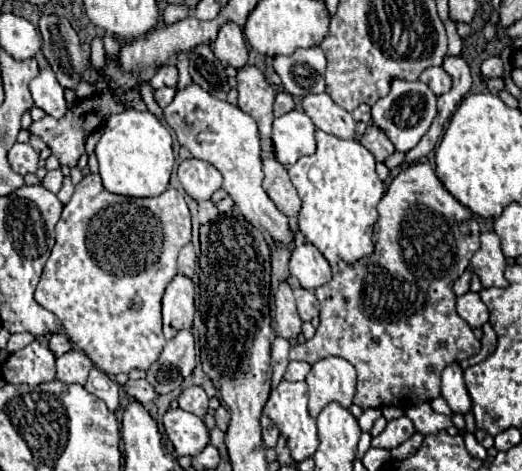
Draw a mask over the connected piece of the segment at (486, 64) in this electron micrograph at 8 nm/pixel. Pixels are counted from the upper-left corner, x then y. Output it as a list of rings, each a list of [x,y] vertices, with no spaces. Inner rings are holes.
[[[489,57],[481,64],[481,73],[487,78],[504,76],[503,62],[500,57]]]

